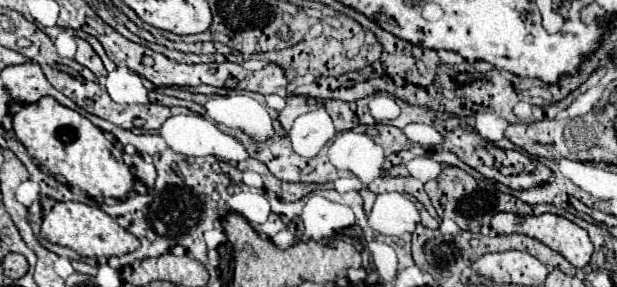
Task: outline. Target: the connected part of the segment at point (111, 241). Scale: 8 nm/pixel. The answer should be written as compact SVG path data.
M66 201L66 203L56 203L50 213L44 215L42 221L42 231L40 235L52 243L64 245L74 249L82 257L112 257L112 255L126 255L130 251L136 251L140 247L140 241L120 227L114 217L104 213L96 205L84 205L78 201Z

